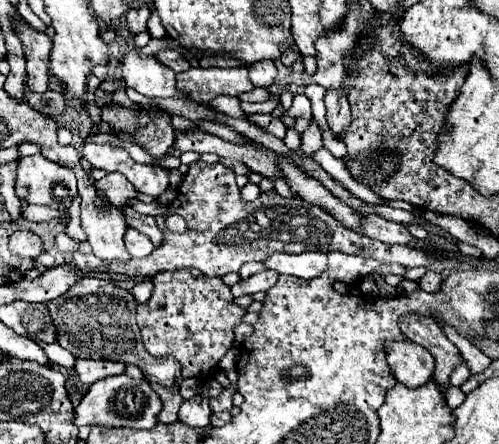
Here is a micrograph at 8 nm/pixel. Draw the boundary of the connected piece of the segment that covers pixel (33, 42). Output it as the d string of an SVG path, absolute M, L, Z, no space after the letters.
M26 21L16 27L20 31L20 43L24 47L26 69L28 69L28 89L36 93L48 91L48 57L52 49L52 39L46 33L32 29Z

